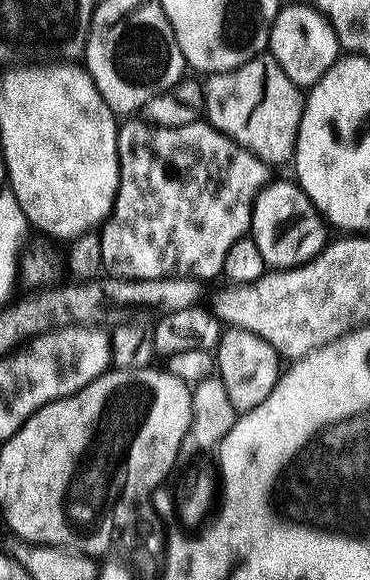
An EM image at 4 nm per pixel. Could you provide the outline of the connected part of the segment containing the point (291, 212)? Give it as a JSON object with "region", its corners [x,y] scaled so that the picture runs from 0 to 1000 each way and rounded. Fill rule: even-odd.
{"region":[[[730,312],[684,348],[681,414],[700,421],[719,460],[754,466],[789,466],[797,459],[838,452],[878,429],[895,410],[884,384],[846,355],[846,347],[816,331],[811,321],[781,314]]]}

